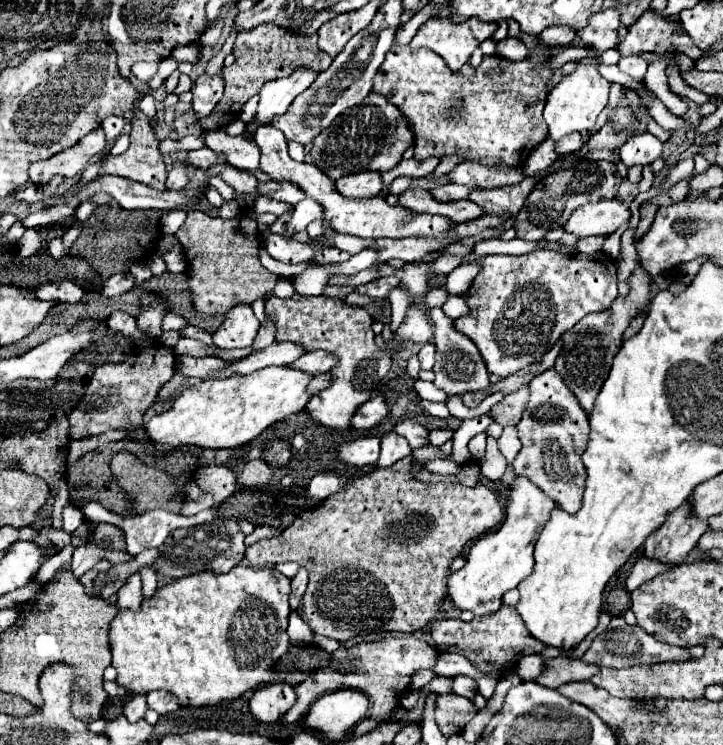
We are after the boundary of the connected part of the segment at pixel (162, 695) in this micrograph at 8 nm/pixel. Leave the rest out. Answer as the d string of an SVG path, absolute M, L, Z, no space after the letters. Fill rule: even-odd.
M154 690L154 692L150 692L150 696L148 696L148 706L150 706L152 710L156 710L160 716L164 716L164 714L168 714L168 712L178 710L178 700L176 700L176 696L172 696L172 694L166 692L166 690Z

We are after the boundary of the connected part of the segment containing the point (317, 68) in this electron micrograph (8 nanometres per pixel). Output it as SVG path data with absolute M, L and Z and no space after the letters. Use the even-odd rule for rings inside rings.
M272 22L260 24L248 32L240 32L234 42L232 54L236 56L234 64L222 70L224 96L216 104L212 114L208 114L206 118L200 120L202 130L218 130L218 128L224 128L226 124L230 124L232 120L236 120L242 104L250 96L258 94L264 82L284 78L284 76L292 74L296 68L310 68L314 72L324 72L332 64L332 56L326 54L324 50L320 50L320 46L318 46L318 34L302 38L300 34L290 32Z

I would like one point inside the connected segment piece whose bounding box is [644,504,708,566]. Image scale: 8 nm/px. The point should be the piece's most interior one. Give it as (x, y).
(670, 544)

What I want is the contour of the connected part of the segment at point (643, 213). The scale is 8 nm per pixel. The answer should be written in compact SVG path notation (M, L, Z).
M654 204L640 208L640 224L636 228L634 238L640 238L640 234L644 234L644 230L648 230L648 226L652 224L652 218L656 216L656 210L658 210L658 206L654 206Z

